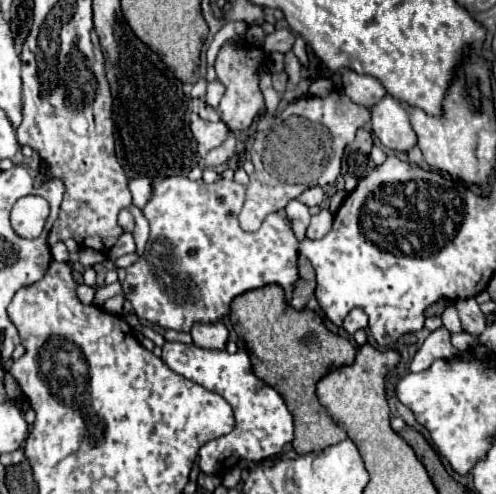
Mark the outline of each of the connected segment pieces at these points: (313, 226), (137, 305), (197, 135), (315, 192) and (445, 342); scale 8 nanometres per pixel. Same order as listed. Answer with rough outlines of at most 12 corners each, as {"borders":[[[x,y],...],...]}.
{"borders":[[[321,210],[311,218],[309,238],[323,238],[333,224],[333,214]],[[155,180],[123,294],[189,332],[273,282],[291,302],[299,242],[245,186]],[[191,122],[197,144],[211,150],[227,138],[223,122]],[[319,186],[305,190],[297,200],[311,208],[321,206],[325,192]],[[433,330],[417,350],[409,370],[421,372],[435,358],[463,354],[451,346],[449,330]]]}

